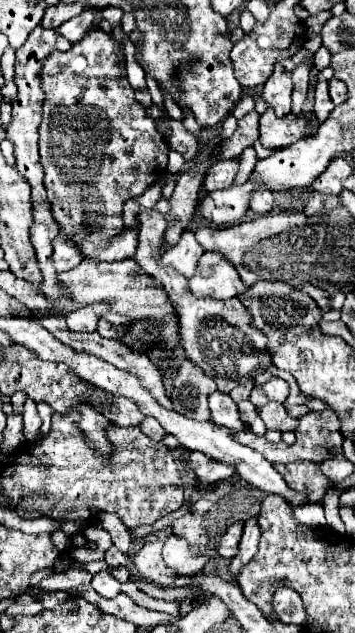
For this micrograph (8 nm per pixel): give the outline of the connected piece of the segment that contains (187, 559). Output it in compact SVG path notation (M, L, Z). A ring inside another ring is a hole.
M170 535L164 543L164 549L162 549L162 557L164 557L164 563L178 575L178 577L192 577L196 575L204 563L206 563L206 557L194 557L186 545L184 539L178 539L174 535Z

